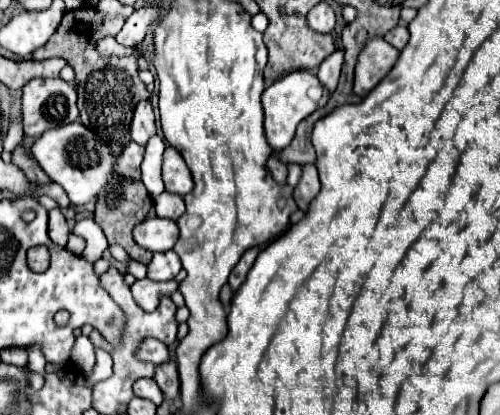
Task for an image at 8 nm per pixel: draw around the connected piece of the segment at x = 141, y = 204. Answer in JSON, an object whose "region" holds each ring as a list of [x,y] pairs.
{"region":[[[109,180],[107,186],[103,188],[103,196],[105,198],[97,198],[97,204],[95,204],[95,222],[105,232],[109,244],[119,244],[119,246],[125,248],[129,258],[133,258],[133,260],[137,260],[141,264],[149,264],[153,254],[149,250],[143,250],[141,246],[137,246],[135,240],[133,240],[133,234],[131,234],[133,226],[147,218],[147,212],[149,212],[151,204],[153,204],[153,200],[151,200],[149,192],[145,190],[143,182],[139,182],[139,180],[119,180],[117,184],[113,184]]]}

